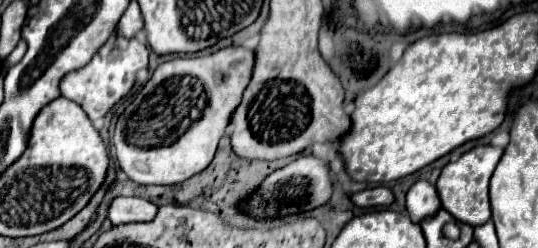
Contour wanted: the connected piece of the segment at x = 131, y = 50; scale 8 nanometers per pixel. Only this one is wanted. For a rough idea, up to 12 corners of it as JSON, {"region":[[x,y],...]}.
{"region":[[113,32],[61,94],[93,122],[135,86],[149,48]]}

